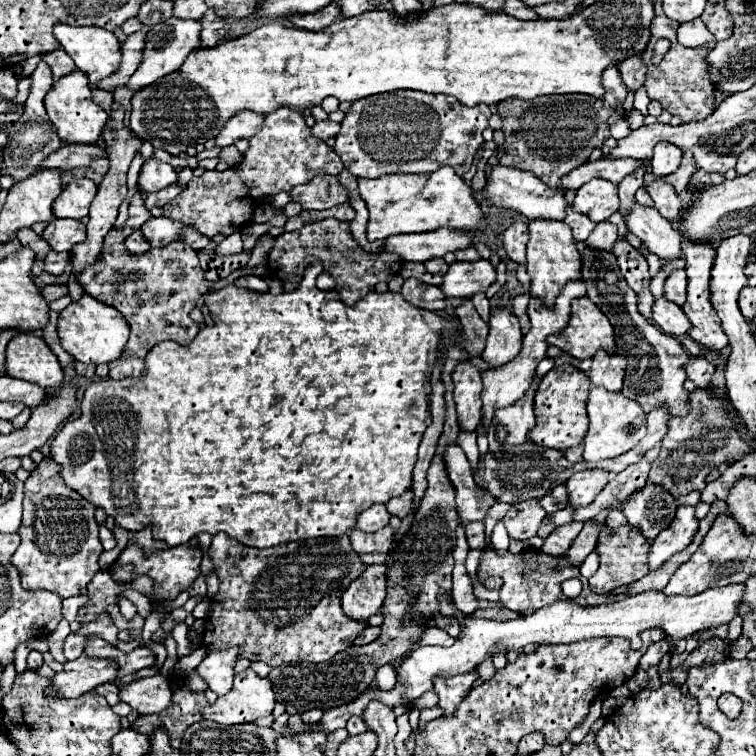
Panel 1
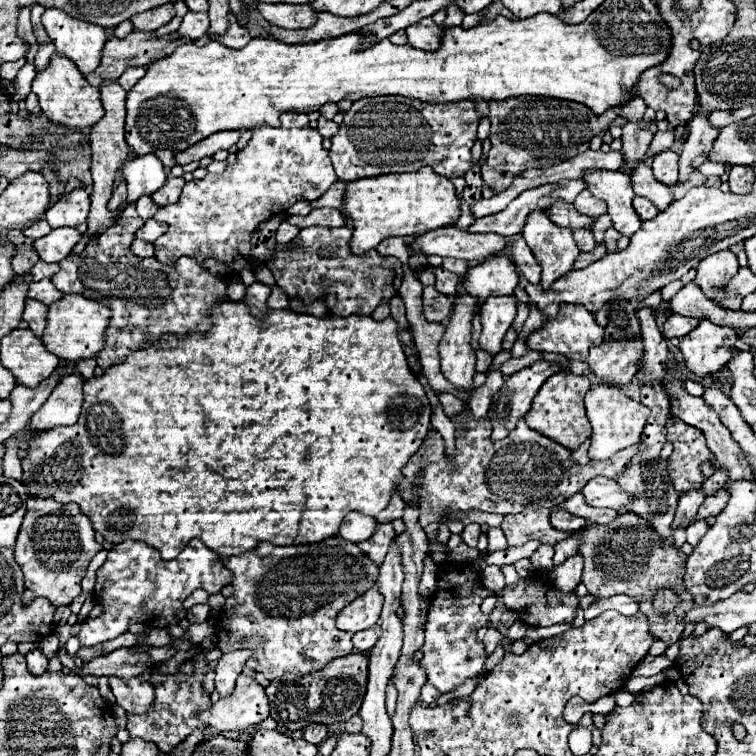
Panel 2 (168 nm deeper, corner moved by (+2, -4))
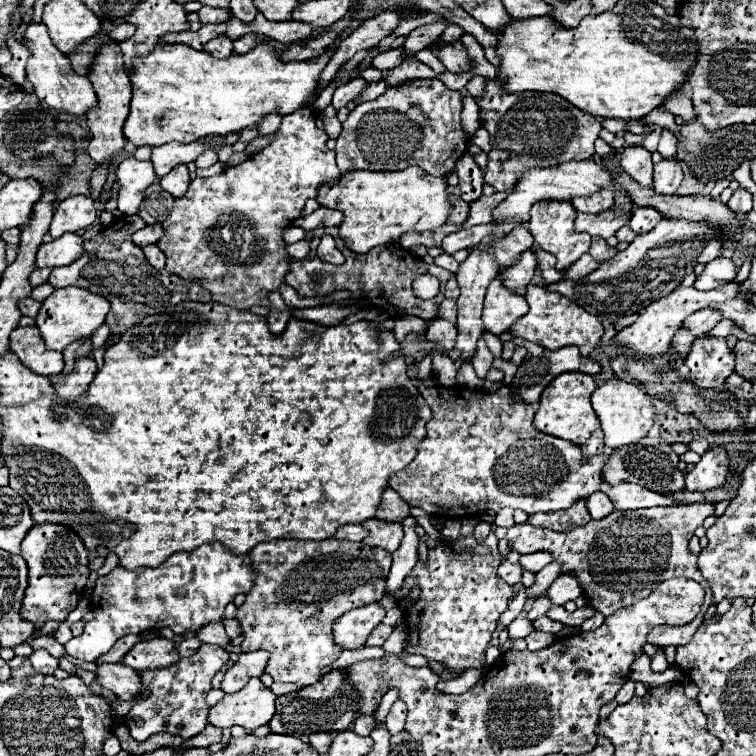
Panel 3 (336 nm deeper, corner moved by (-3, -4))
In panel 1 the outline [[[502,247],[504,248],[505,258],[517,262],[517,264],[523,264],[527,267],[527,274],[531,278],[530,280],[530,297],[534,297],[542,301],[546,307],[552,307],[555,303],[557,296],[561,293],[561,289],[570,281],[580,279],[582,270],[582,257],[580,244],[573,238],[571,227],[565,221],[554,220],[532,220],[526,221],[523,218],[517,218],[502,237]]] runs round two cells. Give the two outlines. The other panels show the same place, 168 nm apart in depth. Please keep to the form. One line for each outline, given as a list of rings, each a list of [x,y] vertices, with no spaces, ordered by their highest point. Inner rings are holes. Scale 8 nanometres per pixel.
[[[517,218],[502,237],[502,247],[504,248],[505,258],[526,265],[526,245],[529,240],[528,223],[523,218]]]
[[[528,221],[529,240],[526,245],[526,267],[530,280],[530,297],[552,307],[561,289],[570,281],[580,279],[582,257],[580,244],[573,238],[571,227],[565,221]]]

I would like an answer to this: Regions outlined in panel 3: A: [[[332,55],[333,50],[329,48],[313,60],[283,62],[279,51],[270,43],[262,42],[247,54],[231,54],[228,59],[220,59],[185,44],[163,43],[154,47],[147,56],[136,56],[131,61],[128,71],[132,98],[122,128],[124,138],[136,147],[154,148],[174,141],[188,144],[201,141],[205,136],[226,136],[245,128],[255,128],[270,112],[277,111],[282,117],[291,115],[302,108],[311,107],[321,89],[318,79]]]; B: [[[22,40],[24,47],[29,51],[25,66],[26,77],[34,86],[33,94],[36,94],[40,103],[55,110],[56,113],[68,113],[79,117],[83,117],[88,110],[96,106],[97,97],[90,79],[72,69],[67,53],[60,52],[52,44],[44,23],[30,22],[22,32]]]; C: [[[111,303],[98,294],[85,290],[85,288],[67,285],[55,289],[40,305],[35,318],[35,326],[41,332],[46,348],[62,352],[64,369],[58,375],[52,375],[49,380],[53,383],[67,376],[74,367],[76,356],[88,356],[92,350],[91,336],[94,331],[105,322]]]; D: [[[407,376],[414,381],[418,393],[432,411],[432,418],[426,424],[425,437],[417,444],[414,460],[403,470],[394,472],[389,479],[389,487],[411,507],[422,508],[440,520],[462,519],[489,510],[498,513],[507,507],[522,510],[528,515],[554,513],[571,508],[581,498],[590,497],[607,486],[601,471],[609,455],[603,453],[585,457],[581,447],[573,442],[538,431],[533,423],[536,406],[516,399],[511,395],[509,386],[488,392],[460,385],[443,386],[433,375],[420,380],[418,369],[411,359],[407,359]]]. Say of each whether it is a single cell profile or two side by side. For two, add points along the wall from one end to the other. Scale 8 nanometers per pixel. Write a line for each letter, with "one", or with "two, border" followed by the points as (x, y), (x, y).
A: one
B: one
C: two, border (90, 337), (72, 341), (62, 352)
D: one

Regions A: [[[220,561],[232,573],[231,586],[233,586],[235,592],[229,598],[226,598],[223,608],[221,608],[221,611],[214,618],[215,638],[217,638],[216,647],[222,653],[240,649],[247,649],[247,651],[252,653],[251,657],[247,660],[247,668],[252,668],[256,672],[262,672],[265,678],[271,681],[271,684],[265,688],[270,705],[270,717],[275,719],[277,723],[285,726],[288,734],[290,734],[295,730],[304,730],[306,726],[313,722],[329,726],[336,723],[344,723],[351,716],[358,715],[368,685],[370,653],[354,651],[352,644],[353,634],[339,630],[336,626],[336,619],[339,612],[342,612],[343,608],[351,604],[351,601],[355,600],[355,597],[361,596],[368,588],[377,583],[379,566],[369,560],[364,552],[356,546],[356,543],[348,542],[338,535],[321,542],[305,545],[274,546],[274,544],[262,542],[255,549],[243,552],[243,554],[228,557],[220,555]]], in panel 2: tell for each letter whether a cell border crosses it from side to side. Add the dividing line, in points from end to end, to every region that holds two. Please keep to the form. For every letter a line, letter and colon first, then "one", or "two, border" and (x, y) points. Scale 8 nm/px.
A: two, border (353, 651), (335, 657), (323, 667), (304, 675), (292, 674), (271, 681)

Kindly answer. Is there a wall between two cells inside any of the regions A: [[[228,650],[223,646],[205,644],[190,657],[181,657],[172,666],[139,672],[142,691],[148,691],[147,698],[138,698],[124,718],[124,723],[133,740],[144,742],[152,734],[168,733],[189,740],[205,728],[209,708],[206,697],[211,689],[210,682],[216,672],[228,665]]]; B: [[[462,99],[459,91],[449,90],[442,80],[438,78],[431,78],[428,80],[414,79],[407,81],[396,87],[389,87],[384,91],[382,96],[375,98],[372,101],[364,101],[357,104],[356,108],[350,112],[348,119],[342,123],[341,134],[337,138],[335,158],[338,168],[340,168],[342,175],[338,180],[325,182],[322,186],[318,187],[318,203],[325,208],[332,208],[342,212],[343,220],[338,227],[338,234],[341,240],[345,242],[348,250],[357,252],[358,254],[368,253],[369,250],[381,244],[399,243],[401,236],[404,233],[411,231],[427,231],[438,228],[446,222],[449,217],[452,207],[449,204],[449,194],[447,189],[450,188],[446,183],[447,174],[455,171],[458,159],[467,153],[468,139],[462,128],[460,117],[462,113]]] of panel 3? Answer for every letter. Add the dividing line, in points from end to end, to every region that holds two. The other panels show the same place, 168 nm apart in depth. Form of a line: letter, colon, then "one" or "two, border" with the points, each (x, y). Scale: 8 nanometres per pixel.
A: one
B: two, border (342, 173), (354, 169), (398, 170), (408, 165), (417, 165), (432, 175), (444, 177)

